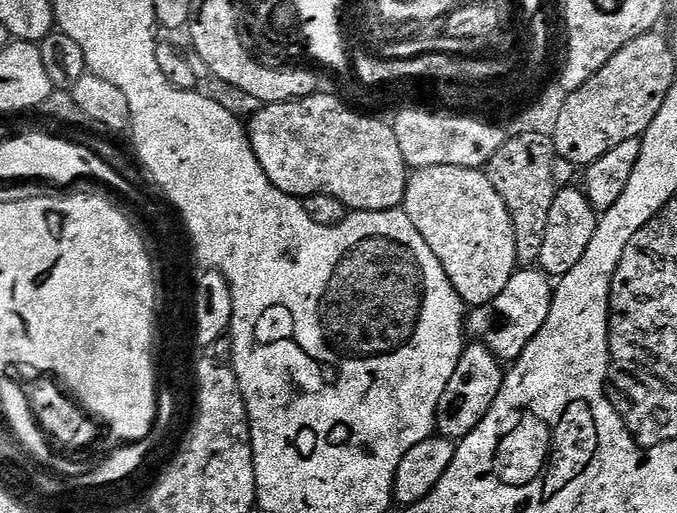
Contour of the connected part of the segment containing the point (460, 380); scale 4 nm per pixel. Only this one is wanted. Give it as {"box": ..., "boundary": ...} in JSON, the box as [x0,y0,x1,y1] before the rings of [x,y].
{"box":[435,343,506,442],"boundary":[[[469,343],[465,347],[458,366],[438,402],[435,431],[439,435],[445,436],[447,440],[459,442],[465,440],[479,426],[504,385],[506,372],[500,367],[502,367],[501,361],[487,343]]]}

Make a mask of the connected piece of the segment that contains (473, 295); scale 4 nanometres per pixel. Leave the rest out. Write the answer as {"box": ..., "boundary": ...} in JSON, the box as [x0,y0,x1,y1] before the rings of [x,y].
{"box":[402,166,518,305],"boundary":[[[434,166],[413,171],[408,178],[402,211],[408,216],[408,224],[426,238],[426,246],[430,246],[436,260],[442,262],[452,289],[465,305],[491,305],[502,294],[502,290],[506,290],[510,278],[518,270],[516,231],[506,202],[481,169]]]}

